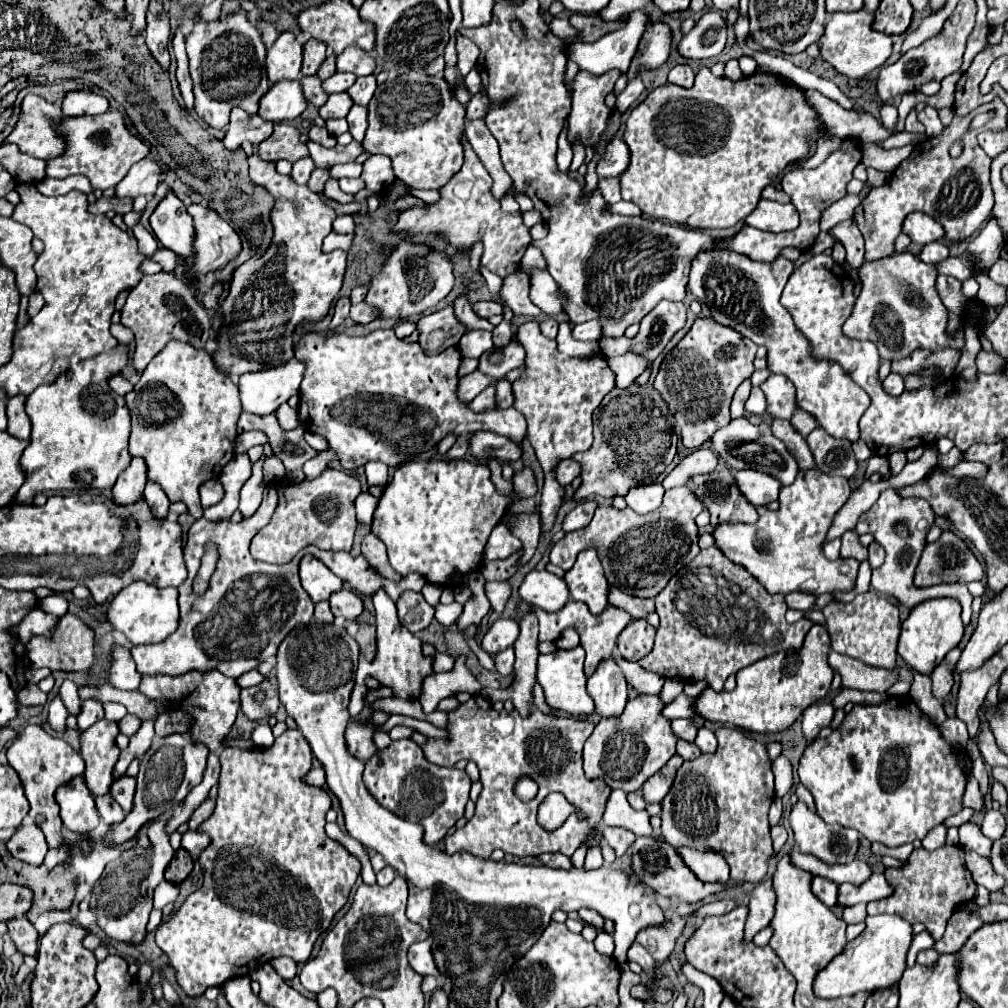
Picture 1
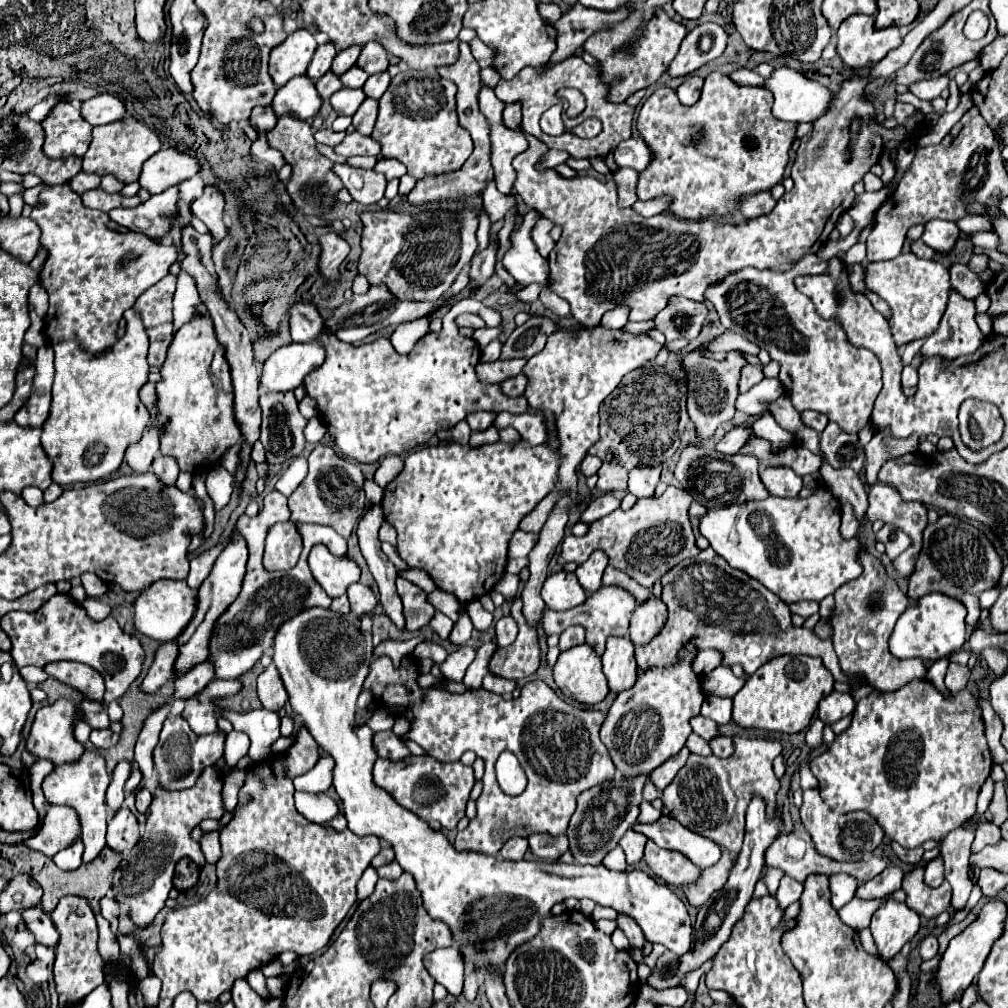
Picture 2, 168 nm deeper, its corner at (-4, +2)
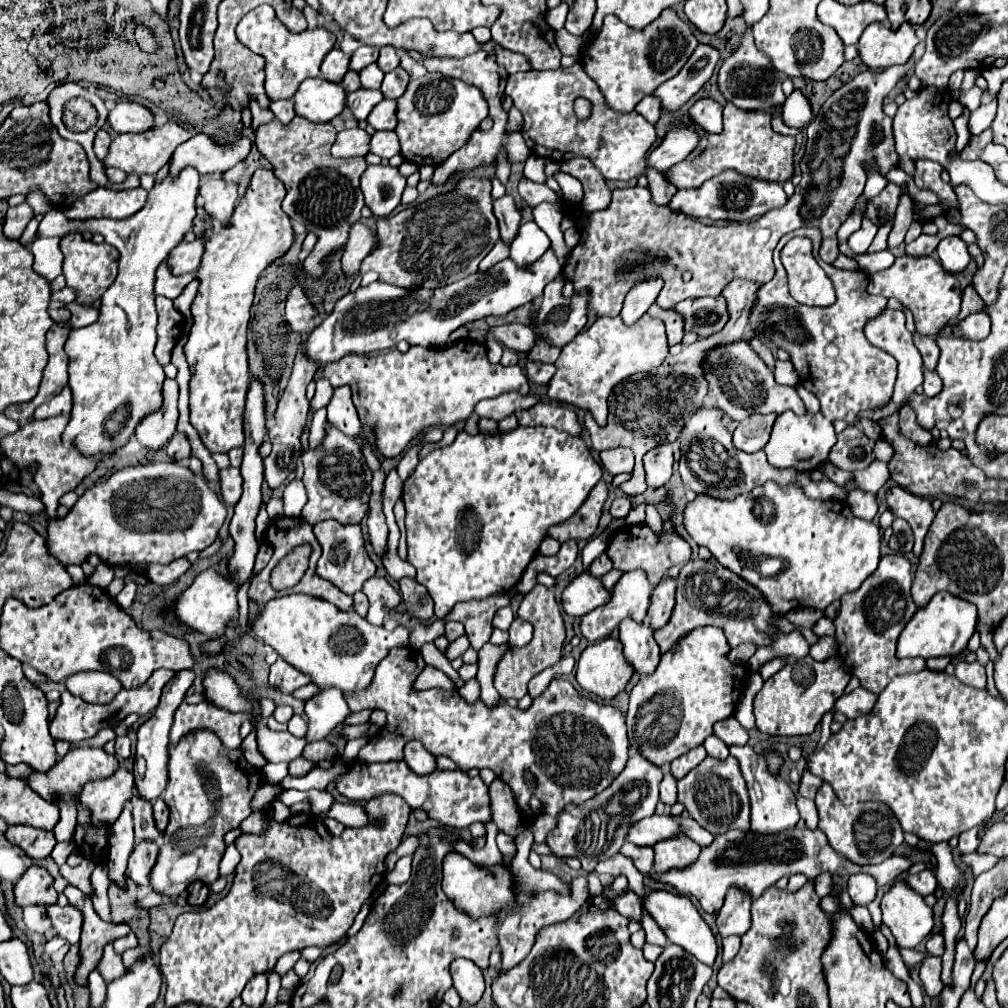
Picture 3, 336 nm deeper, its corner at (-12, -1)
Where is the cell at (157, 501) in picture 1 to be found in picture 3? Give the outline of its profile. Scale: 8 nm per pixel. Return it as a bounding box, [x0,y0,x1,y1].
[166,431,190,465]

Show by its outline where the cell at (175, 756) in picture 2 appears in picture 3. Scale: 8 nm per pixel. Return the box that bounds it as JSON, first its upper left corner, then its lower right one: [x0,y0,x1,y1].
[170,701,244,749]

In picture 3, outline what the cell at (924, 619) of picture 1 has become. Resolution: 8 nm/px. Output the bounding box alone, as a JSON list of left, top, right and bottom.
[896,591,976,657]

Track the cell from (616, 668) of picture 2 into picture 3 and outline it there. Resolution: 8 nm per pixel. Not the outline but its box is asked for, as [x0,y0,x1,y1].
[620,617,660,673]

